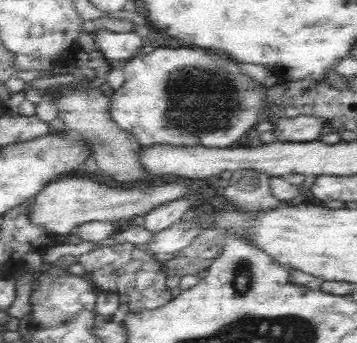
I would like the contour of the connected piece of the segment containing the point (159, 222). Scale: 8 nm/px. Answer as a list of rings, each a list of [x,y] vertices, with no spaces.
[[[178,199],[172,202],[167,202],[158,208],[152,209],[144,216],[145,222],[142,226],[152,235],[158,234],[174,224],[181,221],[186,210],[193,206],[193,201],[190,199]]]

